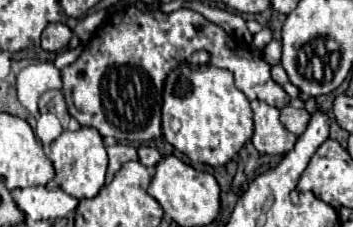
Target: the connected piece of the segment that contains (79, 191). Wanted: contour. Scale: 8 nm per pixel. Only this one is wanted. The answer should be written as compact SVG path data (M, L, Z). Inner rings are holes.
M81 127L79 131L63 131L61 137L57 137L51 143L51 151L49 151L49 159L55 165L55 181L57 185L77 197L77 199L85 199L85 197L95 197L103 183L105 183L105 171L107 171L107 149L103 143L103 137L99 135L97 129L93 127Z

